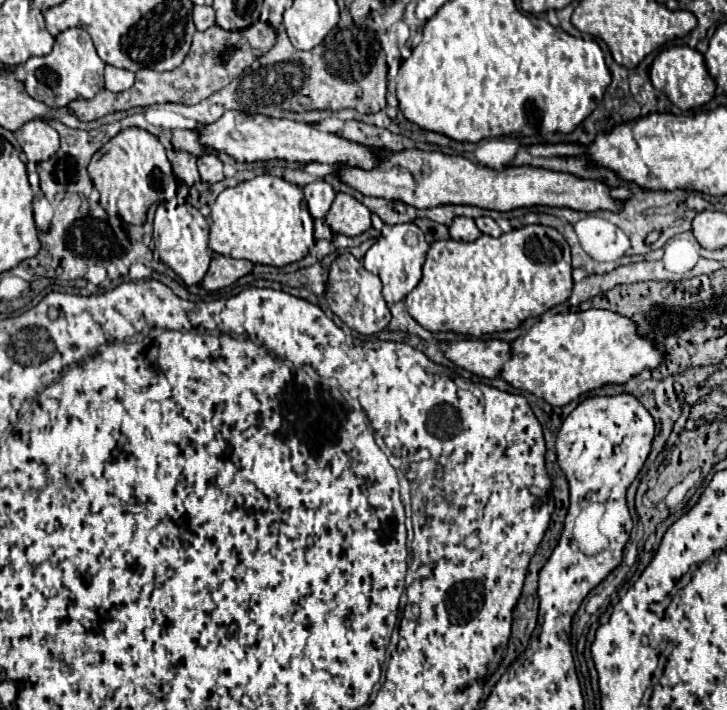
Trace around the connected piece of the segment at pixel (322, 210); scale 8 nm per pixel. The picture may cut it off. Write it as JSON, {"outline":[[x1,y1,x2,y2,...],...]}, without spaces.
{"outline":[[316,180,316,182,306,184,302,188,302,192,304,192,304,198,308,202,308,210,310,210,312,218,324,218,334,202,334,196,336,196,332,186,324,180]]}

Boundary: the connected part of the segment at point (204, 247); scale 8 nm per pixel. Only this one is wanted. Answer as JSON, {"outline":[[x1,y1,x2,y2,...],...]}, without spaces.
{"outline":[[188,202,178,204,176,208,166,208,165,204,159,204,154,216,153,234,152,240,160,260,170,266,186,286,198,284,204,278,212,260,212,250,208,248,208,222,198,208]]}

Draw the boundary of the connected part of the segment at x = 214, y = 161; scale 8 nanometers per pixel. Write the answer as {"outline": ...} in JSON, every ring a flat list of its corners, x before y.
{"outline":[[206,152,206,154,202,154,198,158,198,172,200,172,204,182,220,182,220,180,224,180,222,162,212,152]]}

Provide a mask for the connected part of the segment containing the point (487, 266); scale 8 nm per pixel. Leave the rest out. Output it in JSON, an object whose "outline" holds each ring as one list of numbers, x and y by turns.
{"outline":[[524,226,520,230,506,232,498,238,482,234,474,242,456,242,456,240,432,242,428,258,424,262,424,276,404,300,408,314,430,332,452,330,456,334,484,336,502,330,514,330,526,318,540,316,552,306,562,304,564,300,570,298,572,292,570,248,564,240,562,248,552,240,544,242,544,234,546,234,544,226]]}

